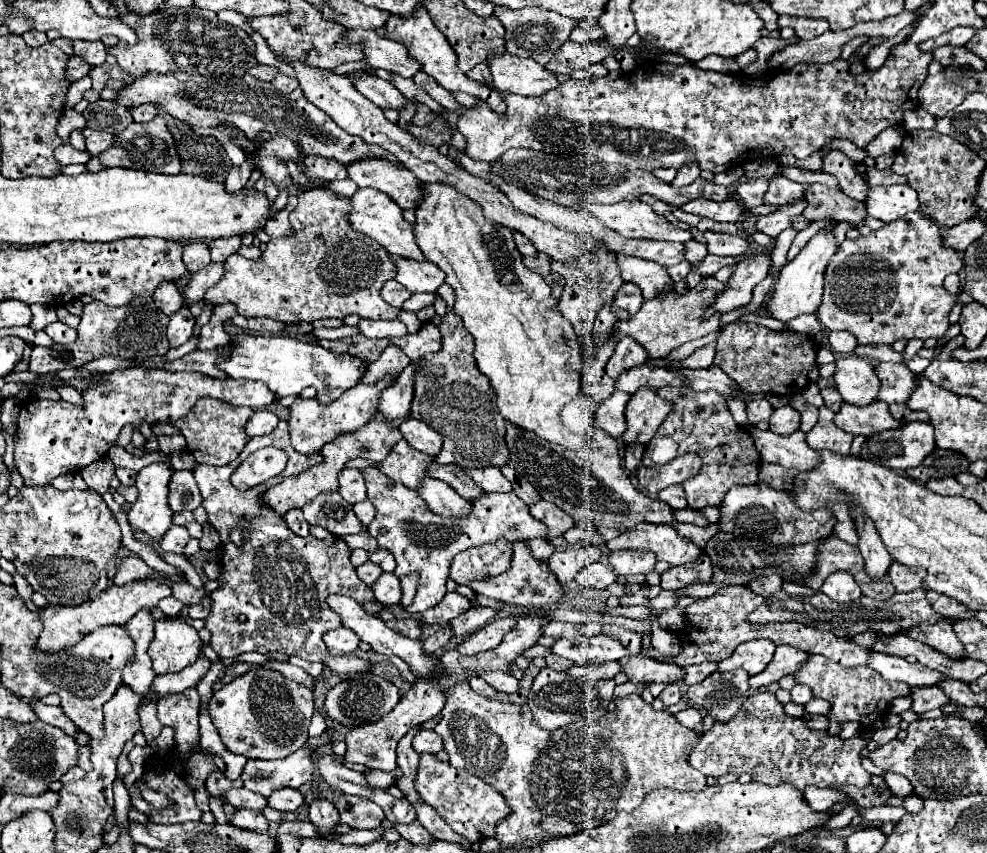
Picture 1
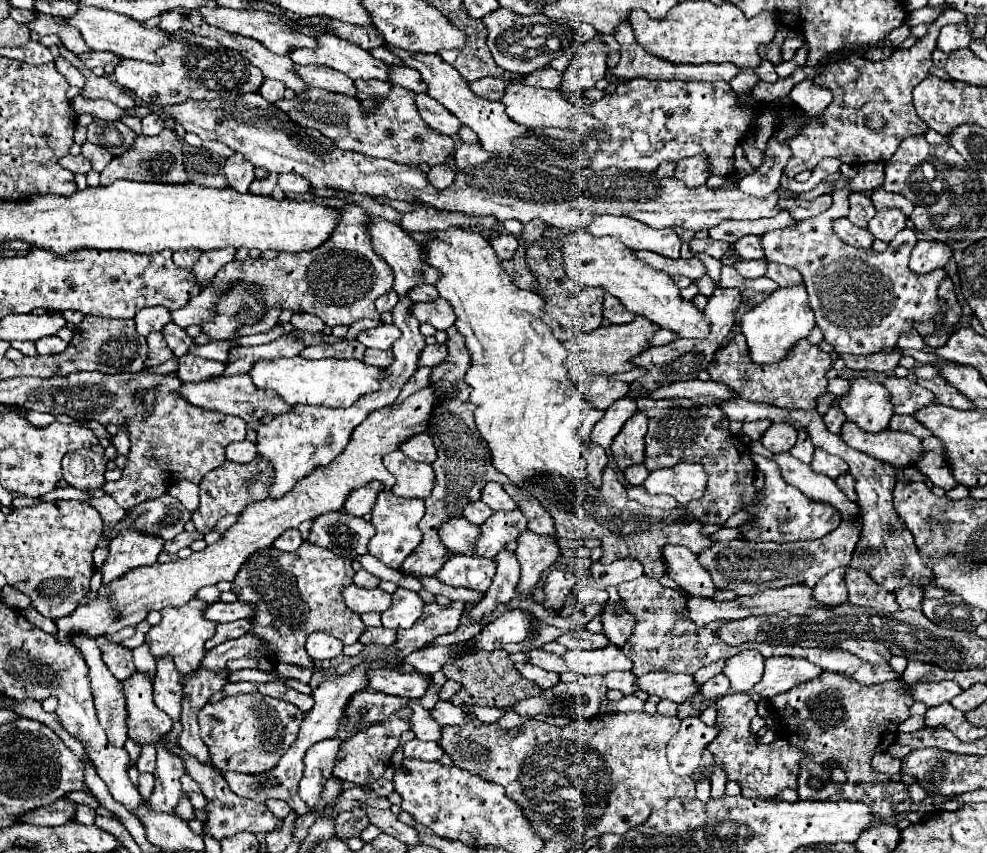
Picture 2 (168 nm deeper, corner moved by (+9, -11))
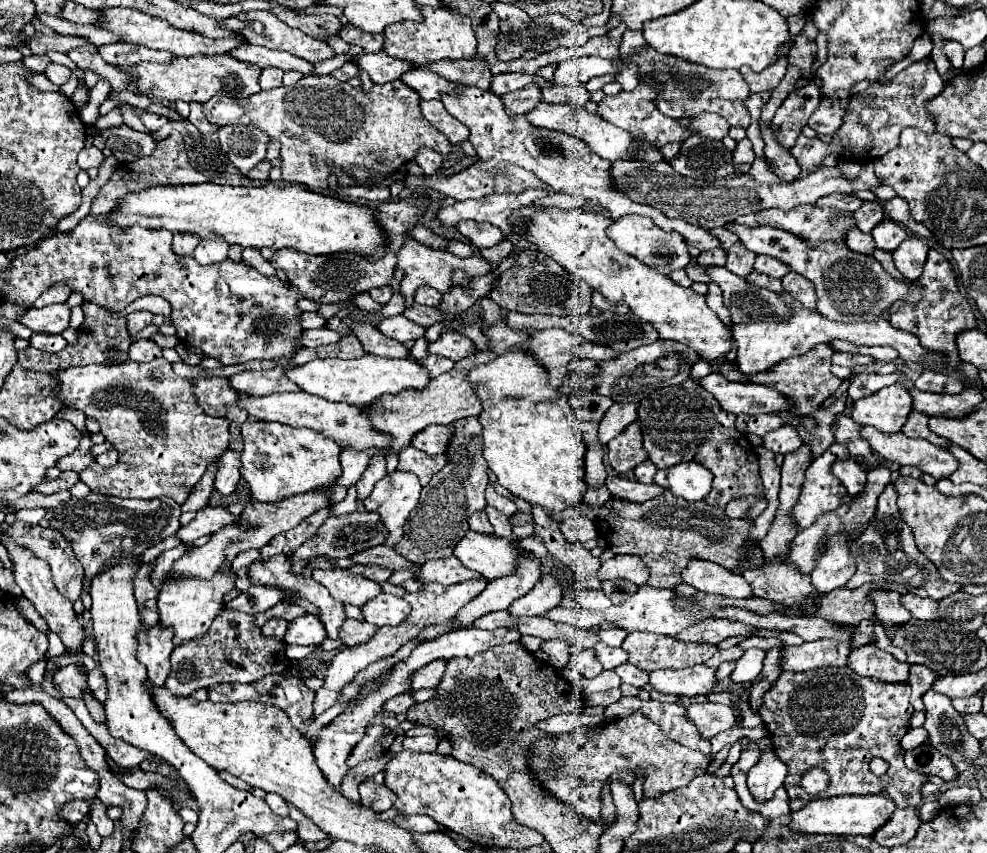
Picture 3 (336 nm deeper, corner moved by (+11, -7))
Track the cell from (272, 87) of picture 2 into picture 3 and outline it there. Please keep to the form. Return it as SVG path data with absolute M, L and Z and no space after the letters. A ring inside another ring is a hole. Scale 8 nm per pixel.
M266 68L260 74L260 88L262 90L270 90L270 88L278 88L282 86L282 76L284 72L280 72L280 68Z

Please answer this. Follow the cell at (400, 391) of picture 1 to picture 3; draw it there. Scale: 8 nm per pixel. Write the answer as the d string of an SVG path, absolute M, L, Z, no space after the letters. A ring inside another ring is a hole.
M426 356L426 358L420 360L420 366L426 368L426 372L428 372L430 378L434 378L434 376L440 376L442 372L452 370L454 362L446 360L446 358L440 358L440 356Z

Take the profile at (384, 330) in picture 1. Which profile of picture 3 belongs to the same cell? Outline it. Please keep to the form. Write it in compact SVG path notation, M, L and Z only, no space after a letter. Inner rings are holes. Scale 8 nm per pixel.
M398 314L398 316L392 316L392 318L384 318L376 324L376 330L390 338L390 340L396 340L396 342L406 342L406 340L418 340L426 328L418 326L416 322L408 320L406 316Z

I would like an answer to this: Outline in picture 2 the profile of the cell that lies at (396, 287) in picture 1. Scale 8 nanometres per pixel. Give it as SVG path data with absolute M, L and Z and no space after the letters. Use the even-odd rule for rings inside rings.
M388 292L388 294L384 294L384 296L380 296L378 300L376 300L376 310L382 314L382 312L390 312L394 306L398 304L398 296L394 294L394 292Z

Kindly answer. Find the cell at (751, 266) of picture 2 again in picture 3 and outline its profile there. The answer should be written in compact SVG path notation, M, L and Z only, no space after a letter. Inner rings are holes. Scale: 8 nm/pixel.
M756 256L754 270L762 272L762 274L768 274L772 278L782 278L784 274L790 272L790 268L786 264L780 264L780 260L774 260L770 256Z

